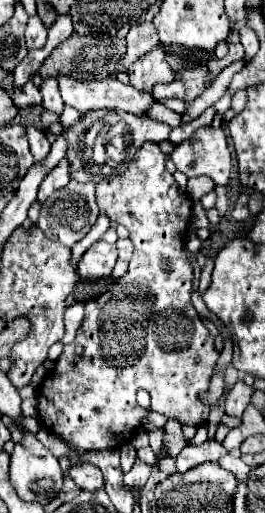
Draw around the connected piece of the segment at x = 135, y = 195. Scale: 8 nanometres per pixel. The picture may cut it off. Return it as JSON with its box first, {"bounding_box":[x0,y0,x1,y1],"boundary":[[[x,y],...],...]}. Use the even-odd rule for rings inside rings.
{"bounding_box":[38,142,220,454],"boundary":[[[146,142],[146,144],[134,154],[134,158],[132,158],[132,162],[130,162],[130,166],[126,168],[124,174],[120,174],[120,176],[116,176],[116,178],[110,178],[110,180],[100,180],[100,182],[96,184],[96,202],[98,202],[100,214],[110,216],[110,220],[114,220],[114,222],[118,222],[118,224],[122,224],[122,226],[126,226],[126,228],[130,230],[130,240],[134,242],[134,256],[132,256],[132,260],[130,260],[130,270],[128,270],[126,276],[122,276],[120,280],[116,280],[116,282],[112,284],[112,288],[110,288],[108,292],[104,292],[102,296],[86,302],[86,316],[84,316],[84,320],[82,320],[82,324],[80,324],[80,328],[78,328],[76,340],[74,340],[72,344],[64,346],[60,358],[56,360],[54,368],[48,372],[46,380],[44,380],[42,386],[40,386],[40,398],[38,398],[38,416],[40,416],[40,420],[44,420],[44,426],[46,426],[48,430],[52,430],[56,436],[64,438],[64,440],[74,448],[76,454],[84,454],[84,452],[90,452],[90,450],[120,448],[120,444],[128,444],[128,442],[136,436],[136,432],[138,432],[138,428],[142,426],[142,420],[144,420],[144,416],[146,416],[148,412],[160,412],[160,414],[164,414],[168,420],[176,420],[176,422],[180,422],[182,426],[186,426],[186,424],[202,426],[202,424],[208,420],[208,414],[210,414],[210,406],[202,404],[200,394],[208,392],[208,388],[210,388],[210,376],[212,376],[212,370],[214,370],[214,366],[216,366],[216,360],[218,360],[220,352],[214,348],[214,338],[210,336],[208,328],[202,324],[198,312],[194,310],[194,306],[192,306],[192,302],[190,302],[190,290],[192,290],[192,280],[194,280],[194,276],[192,276],[190,262],[188,262],[188,258],[186,258],[184,238],[186,238],[188,224],[190,224],[190,218],[192,218],[192,202],[190,202],[190,198],[176,186],[172,174],[170,174],[170,172],[166,170],[166,166],[164,166],[164,162],[166,162],[166,156],[164,156],[162,150],[158,148],[158,144]],[[76,346],[82,346],[82,348],[84,348],[84,354],[82,354],[82,358],[78,358],[78,360],[74,358],[74,348],[76,348]],[[138,388],[148,390],[150,396],[152,396],[152,404],[150,404],[148,410],[144,410],[144,408],[138,406],[138,402],[136,402],[136,392],[138,392]]]}

